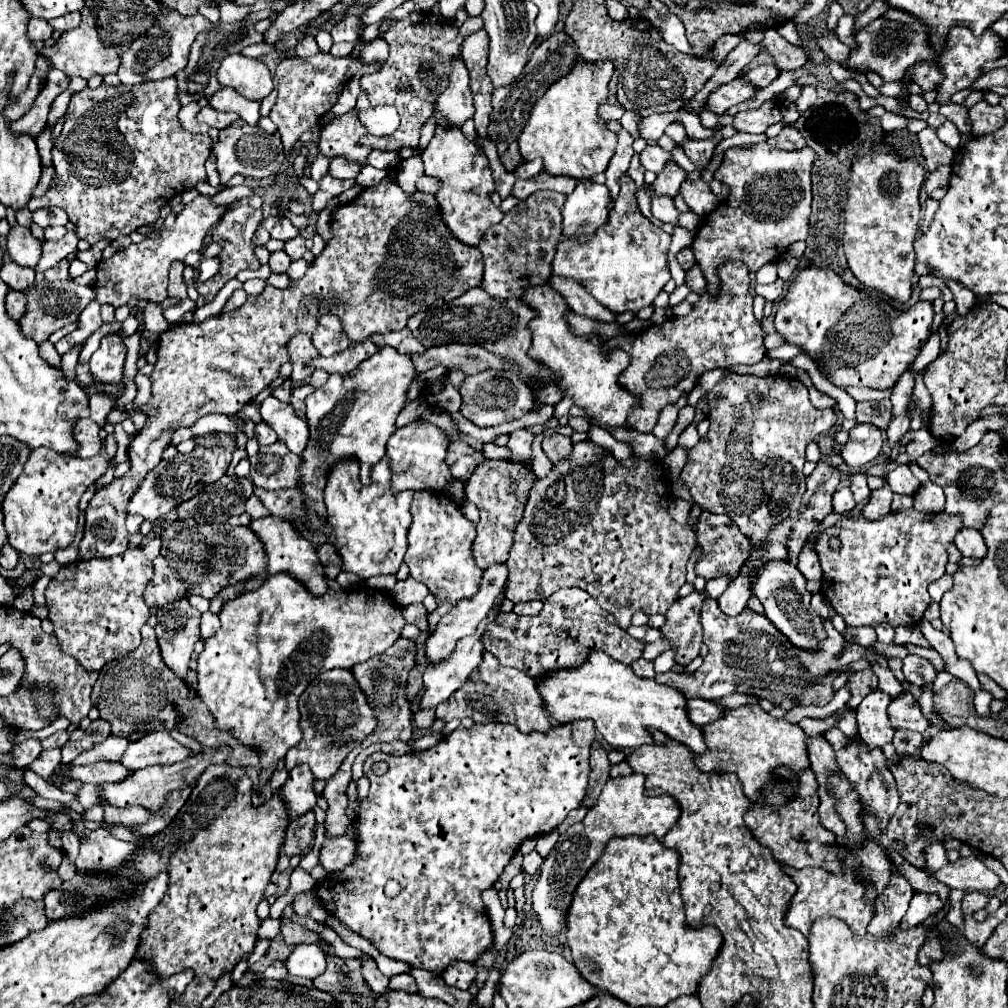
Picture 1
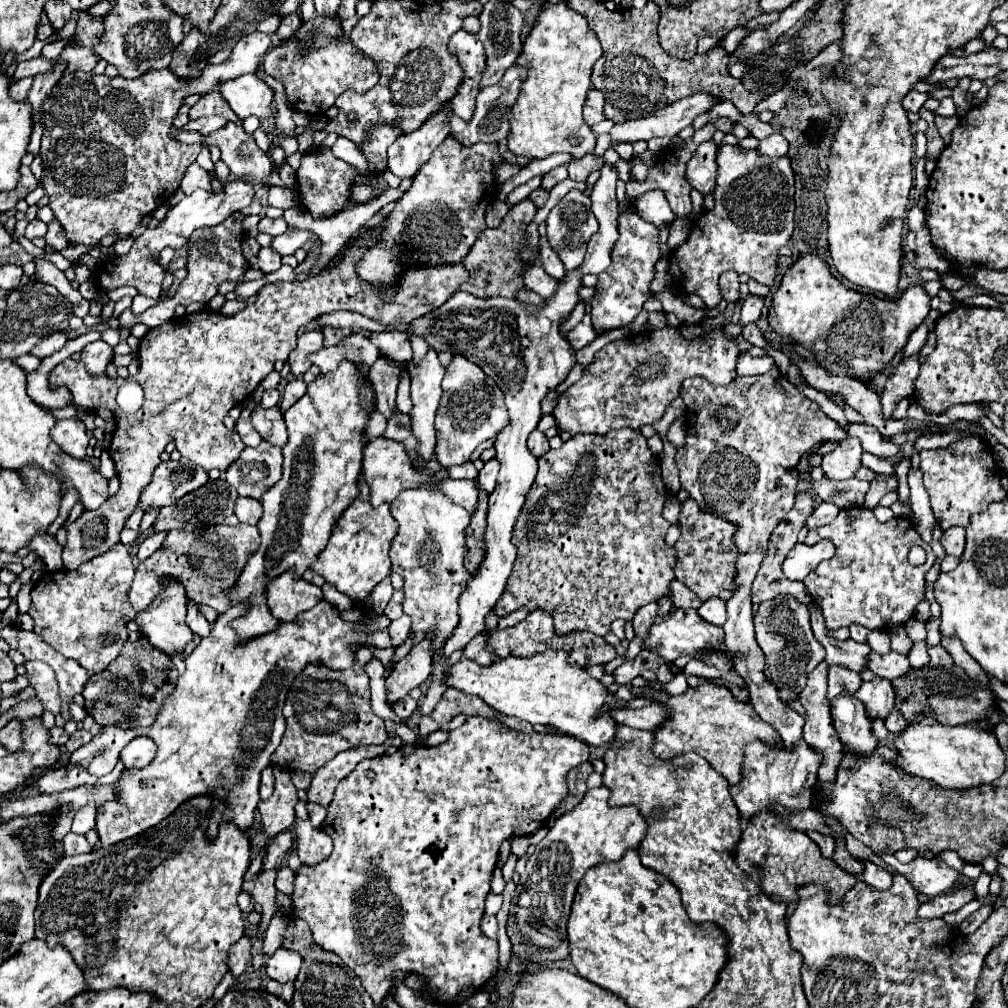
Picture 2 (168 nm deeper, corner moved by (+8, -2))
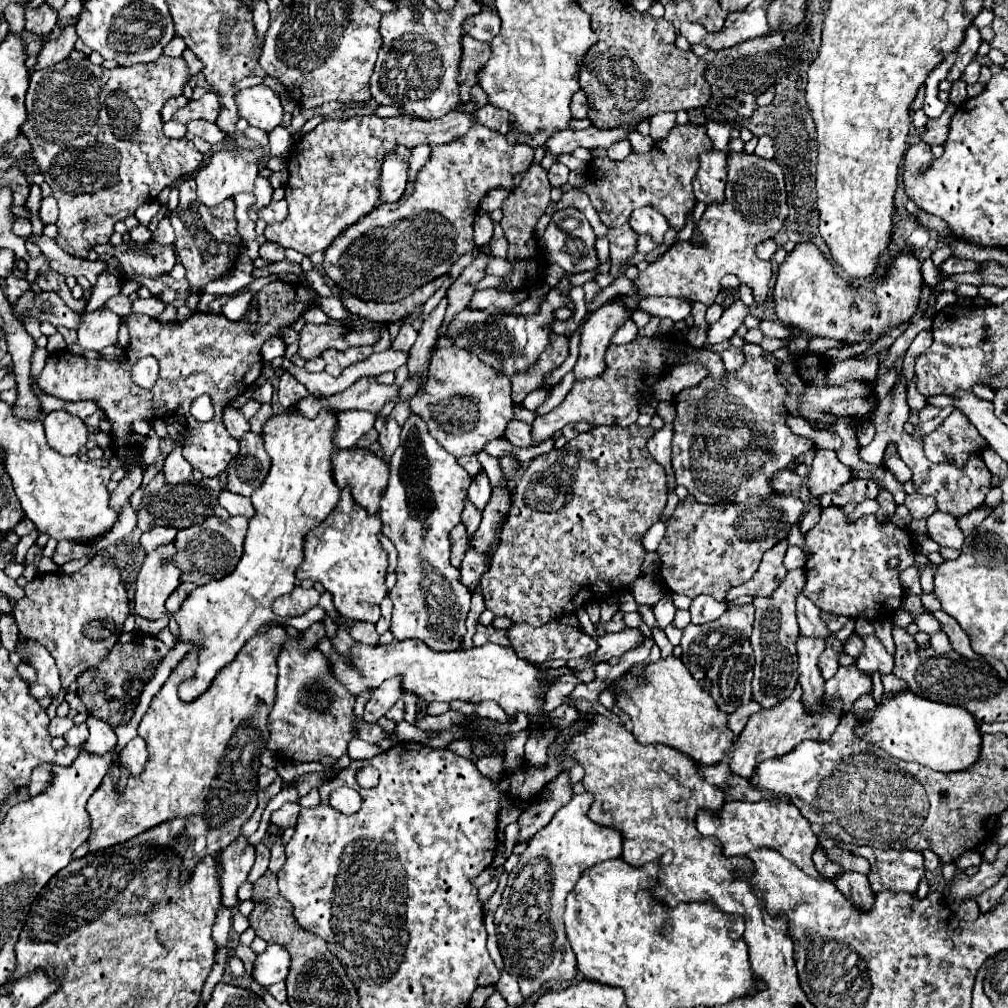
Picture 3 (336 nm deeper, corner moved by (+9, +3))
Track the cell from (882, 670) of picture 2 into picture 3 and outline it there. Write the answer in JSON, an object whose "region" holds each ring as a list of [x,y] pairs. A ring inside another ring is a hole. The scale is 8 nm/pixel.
{"region":[[[849,636],[847,638],[847,642],[845,642],[845,652],[849,654],[849,656],[853,656],[853,658],[859,658],[859,654],[863,652],[863,640],[859,638],[859,636]]]}

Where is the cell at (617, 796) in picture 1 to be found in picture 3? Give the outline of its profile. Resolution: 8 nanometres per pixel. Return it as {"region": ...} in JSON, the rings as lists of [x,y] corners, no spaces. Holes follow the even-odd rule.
{"region":[[[589,792],[573,796],[571,802],[527,842],[519,864],[509,872],[503,902],[495,912],[495,928],[505,970],[519,982],[523,996],[537,992],[541,984],[559,986],[577,974],[575,954],[565,938],[565,898],[585,868],[617,858],[623,852],[623,834],[587,818],[591,802],[593,794]]]}

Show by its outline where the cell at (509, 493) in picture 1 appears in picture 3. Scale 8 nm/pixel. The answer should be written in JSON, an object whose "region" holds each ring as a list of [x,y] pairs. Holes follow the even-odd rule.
{"region":[[[463,524],[455,526],[451,530],[451,564],[459,568],[463,554],[469,550],[469,540],[467,540],[467,528]]]}

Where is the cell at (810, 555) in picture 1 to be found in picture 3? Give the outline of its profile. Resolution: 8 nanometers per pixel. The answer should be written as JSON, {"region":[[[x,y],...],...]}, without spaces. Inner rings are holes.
{"region":[[[789,546],[783,564],[787,570],[797,570],[797,568],[805,566],[805,560],[807,560],[807,554],[799,546]]]}

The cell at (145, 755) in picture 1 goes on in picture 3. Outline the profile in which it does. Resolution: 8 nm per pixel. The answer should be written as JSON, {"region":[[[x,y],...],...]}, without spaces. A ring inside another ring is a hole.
{"region":[[[135,736],[123,750],[121,760],[131,774],[141,774],[147,762],[147,742],[141,736]]]}

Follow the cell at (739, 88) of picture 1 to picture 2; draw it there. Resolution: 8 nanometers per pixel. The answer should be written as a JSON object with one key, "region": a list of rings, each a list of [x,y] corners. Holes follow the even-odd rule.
{"region":[[[692,95],[692,99],[680,99],[680,103],[662,107],[644,119],[616,123],[610,129],[610,137],[618,143],[650,141],[652,137],[672,139],[678,131],[688,127],[696,115],[710,111],[716,103],[716,97],[712,95]]]}

